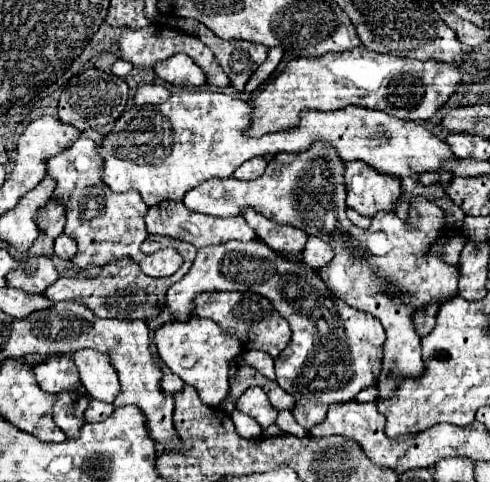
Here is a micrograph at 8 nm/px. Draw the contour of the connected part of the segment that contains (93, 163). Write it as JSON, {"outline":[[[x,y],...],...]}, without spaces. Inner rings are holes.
{"outline":[[[77,139],[65,153],[55,155],[47,161],[47,173],[55,179],[53,197],[61,199],[67,197],[67,225],[65,235],[73,237],[79,245],[79,255],[73,257],[77,265],[89,263],[109,263],[119,257],[133,257],[139,259],[143,273],[149,277],[169,277],[181,267],[181,255],[173,248],[161,249],[150,255],[143,255],[139,245],[143,243],[147,229],[145,229],[145,213],[149,207],[143,203],[141,195],[133,189],[125,193],[111,191],[101,181],[103,159],[97,153],[97,145],[89,139]]]}

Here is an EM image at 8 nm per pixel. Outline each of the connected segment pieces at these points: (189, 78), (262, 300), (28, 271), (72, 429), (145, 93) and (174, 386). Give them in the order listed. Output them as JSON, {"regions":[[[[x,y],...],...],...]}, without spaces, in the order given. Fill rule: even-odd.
{"regions":[[[[177,53],[169,61],[163,61],[161,65],[155,67],[155,73],[163,79],[169,81],[171,85],[177,87],[205,87],[207,77],[201,67],[195,65],[187,55]]],[[[233,291],[233,293],[201,295],[201,297],[197,297],[195,315],[219,321],[219,325],[223,329],[229,329],[235,337],[239,337],[243,341],[243,349],[245,347],[247,349],[259,349],[259,351],[269,353],[271,357],[277,357],[287,347],[287,343],[291,341],[289,323],[277,311],[273,311],[271,301],[259,293]]],[[[33,257],[37,259],[37,267],[31,269],[29,265],[21,265],[17,269],[13,269],[7,275],[7,283],[15,289],[21,289],[25,293],[43,293],[47,285],[51,285],[59,275],[51,263],[51,259],[47,257]]],[[[85,389],[79,391],[65,391],[57,395],[57,405],[53,407],[57,425],[65,431],[67,437],[77,437],[81,425],[85,423],[85,409],[89,405],[91,397],[85,393]]],[[[151,83],[151,85],[137,85],[135,93],[133,93],[133,103],[135,105],[145,105],[145,103],[161,103],[169,99],[169,89],[165,85],[159,83]]],[[[167,371],[167,373],[163,373],[163,377],[161,377],[161,389],[165,391],[165,393],[169,393],[169,395],[173,395],[177,389],[181,389],[183,387],[183,381],[175,375],[175,373],[171,373],[171,371]]]]}

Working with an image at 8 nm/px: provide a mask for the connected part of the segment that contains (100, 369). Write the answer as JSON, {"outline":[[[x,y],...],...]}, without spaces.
{"outline":[[[81,349],[73,353],[73,361],[81,373],[81,383],[87,393],[97,401],[113,403],[119,393],[119,379],[109,355],[93,349]]]}

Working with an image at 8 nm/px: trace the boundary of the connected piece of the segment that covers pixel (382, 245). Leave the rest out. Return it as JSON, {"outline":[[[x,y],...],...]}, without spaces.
{"outline":[[[313,145],[309,153],[275,155],[275,159],[269,161],[265,173],[259,179],[237,181],[229,177],[229,179],[205,181],[197,189],[185,193],[183,203],[187,209],[217,215],[217,217],[239,215],[243,207],[253,207],[259,213],[273,217],[275,221],[299,227],[307,235],[321,237],[325,243],[333,247],[335,257],[331,259],[331,263],[327,263],[326,267],[315,269],[315,273],[325,281],[325,285],[335,297],[339,297],[351,307],[371,313],[385,327],[387,339],[383,343],[383,371],[377,381],[379,399],[391,399],[401,379],[419,379],[423,375],[425,361],[421,357],[421,337],[415,331],[413,313],[419,309],[425,309],[433,301],[443,303],[447,299],[453,299],[457,295],[457,283],[459,283],[459,265],[445,263],[443,253],[439,251],[439,247],[445,247],[457,231],[447,227],[445,211],[439,205],[435,205],[431,199],[427,199],[425,195],[413,195],[409,199],[409,213],[405,219],[401,219],[395,211],[381,211],[377,213],[377,221],[373,221],[369,229],[361,229],[353,225],[345,215],[347,205],[345,205],[343,163],[339,161],[337,153],[333,153],[333,149],[325,149],[325,145]]]}

